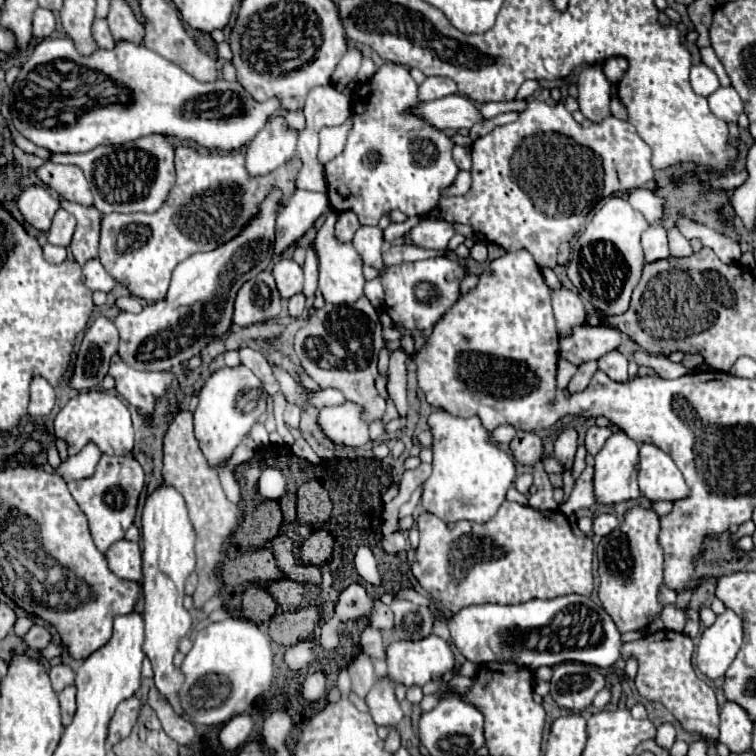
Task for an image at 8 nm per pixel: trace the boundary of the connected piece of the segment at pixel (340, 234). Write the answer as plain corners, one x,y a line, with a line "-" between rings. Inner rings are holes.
343,211
337,225
335,225
335,235
339,241
351,241
353,233
361,227
359,217
353,211

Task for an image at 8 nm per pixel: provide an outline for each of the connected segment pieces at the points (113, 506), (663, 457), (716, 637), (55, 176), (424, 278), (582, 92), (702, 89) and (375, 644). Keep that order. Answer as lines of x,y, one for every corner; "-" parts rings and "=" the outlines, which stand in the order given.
103,455
93,477
81,481
69,481
69,491
77,501
77,505
81,507
81,511
87,515
93,541
101,553
107,553
107,549
115,541
125,537
125,531
135,519
137,501
143,491
143,483
145,483
143,469
133,455
125,455
125,457
=
655,445
639,447
639,487
651,501
679,501
689,497
689,487
673,459
=
725,609
725,613
717,615
715,623
707,627
701,635
697,647
697,667
701,669
701,673
709,679
723,677
731,661
735,659
741,641
743,619
735,611
=
45,161
35,171
35,175
39,177
41,183
57,191
61,197
75,203
83,203
83,205
93,205
89,183
77,165
59,165
53,161
=
435,257
387,267
381,277
385,289
385,311
399,329
431,329
459,299
459,283
465,275
465,267
451,257
=
599,65
585,67
577,77
579,89
579,109
593,123
603,121
611,115
609,99
611,99
611,83
607,81
603,69
=
697,63
691,67
691,87
697,95
709,97
719,89
719,79
711,67
707,67
705,63
=
365,627
361,633
361,651
375,659
385,659
385,643
383,631
375,627

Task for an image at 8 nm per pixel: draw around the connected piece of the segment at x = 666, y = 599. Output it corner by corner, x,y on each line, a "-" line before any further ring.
665,583
659,587
659,593
657,593
657,597
659,597
659,603
663,605
663,607
667,607
667,605
671,605
673,601
675,601
675,597
677,597
677,591
675,589
671,589
671,587
667,587

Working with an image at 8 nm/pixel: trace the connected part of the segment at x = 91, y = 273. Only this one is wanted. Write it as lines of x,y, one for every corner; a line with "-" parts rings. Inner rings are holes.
91,259
87,261
87,265
83,265
83,283
91,291
105,291
105,293
109,293
117,285
117,281
103,269
99,259

